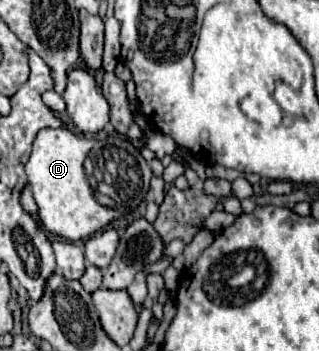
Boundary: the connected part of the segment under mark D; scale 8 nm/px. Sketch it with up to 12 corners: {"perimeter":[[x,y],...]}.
{"perimeter":[[42,129],[26,163],[42,227],[68,241],[118,219],[82,163],[94,141]]}

